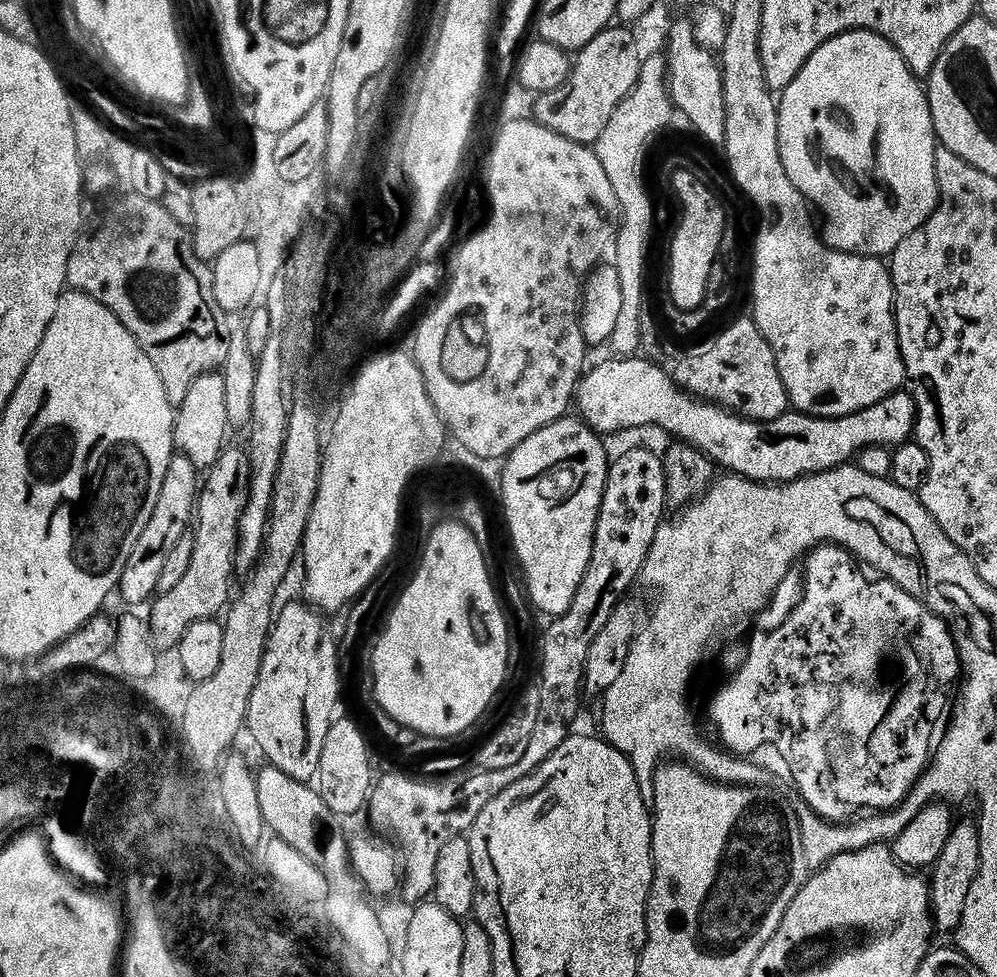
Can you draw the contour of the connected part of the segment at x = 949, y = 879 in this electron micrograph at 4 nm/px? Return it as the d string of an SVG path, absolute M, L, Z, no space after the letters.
M975 815L959 821L946 842L946 850L938 858L930 872L930 891L932 894L932 913L937 933L955 933L960 927L966 902L972 898L972 887L976 875L980 873L980 821Z

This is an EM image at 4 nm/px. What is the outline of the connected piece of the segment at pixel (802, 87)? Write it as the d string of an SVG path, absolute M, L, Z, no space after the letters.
M858 28L849 30L841 36L833 36L824 43L815 54L802 66L800 73L792 79L788 87L783 89L779 97L780 117L778 118L778 138L784 165L799 188L813 205L820 207L820 212L832 224L840 228L849 228L864 244L881 244L887 250L894 250L914 230L918 230L926 223L932 211L940 203L940 175L937 172L936 153L938 151L938 137L936 123L932 117L932 106L928 101L928 93L921 77L913 71L911 65L904 68L904 156L898 161L900 168L900 188L892 188L892 166L894 159L888 155L888 60L900 60L904 57L900 49L888 38L876 30Z

